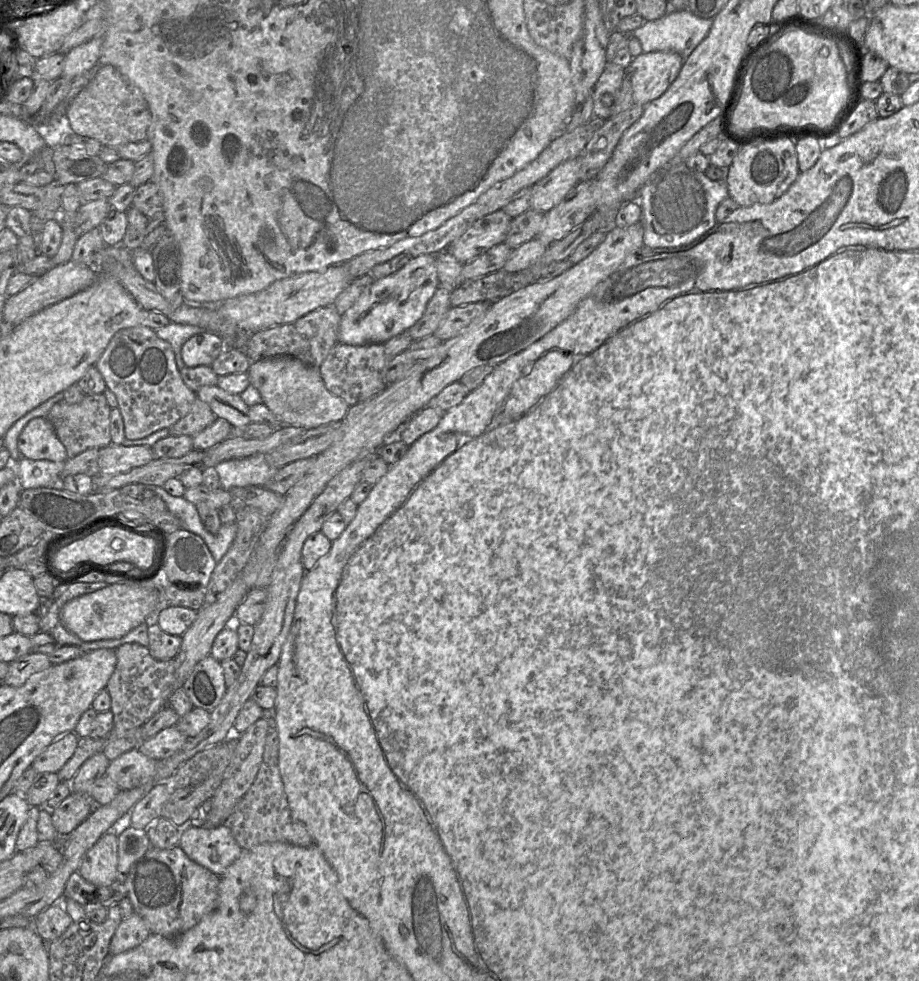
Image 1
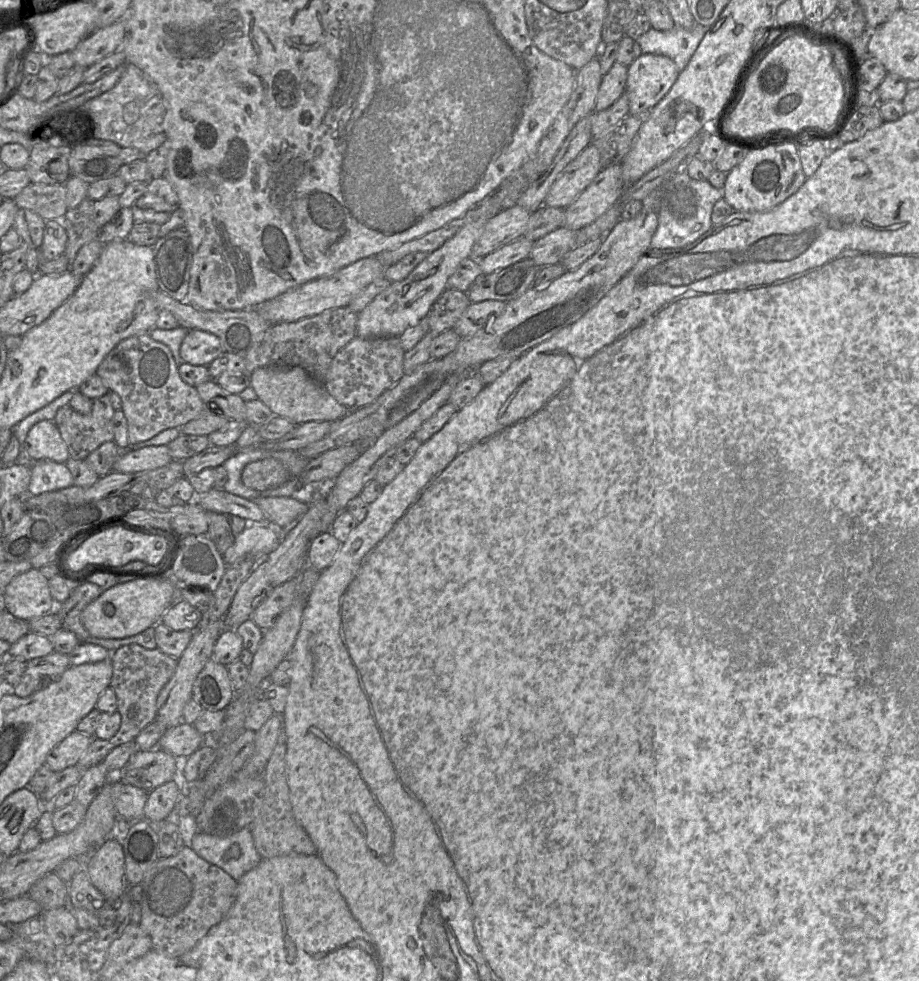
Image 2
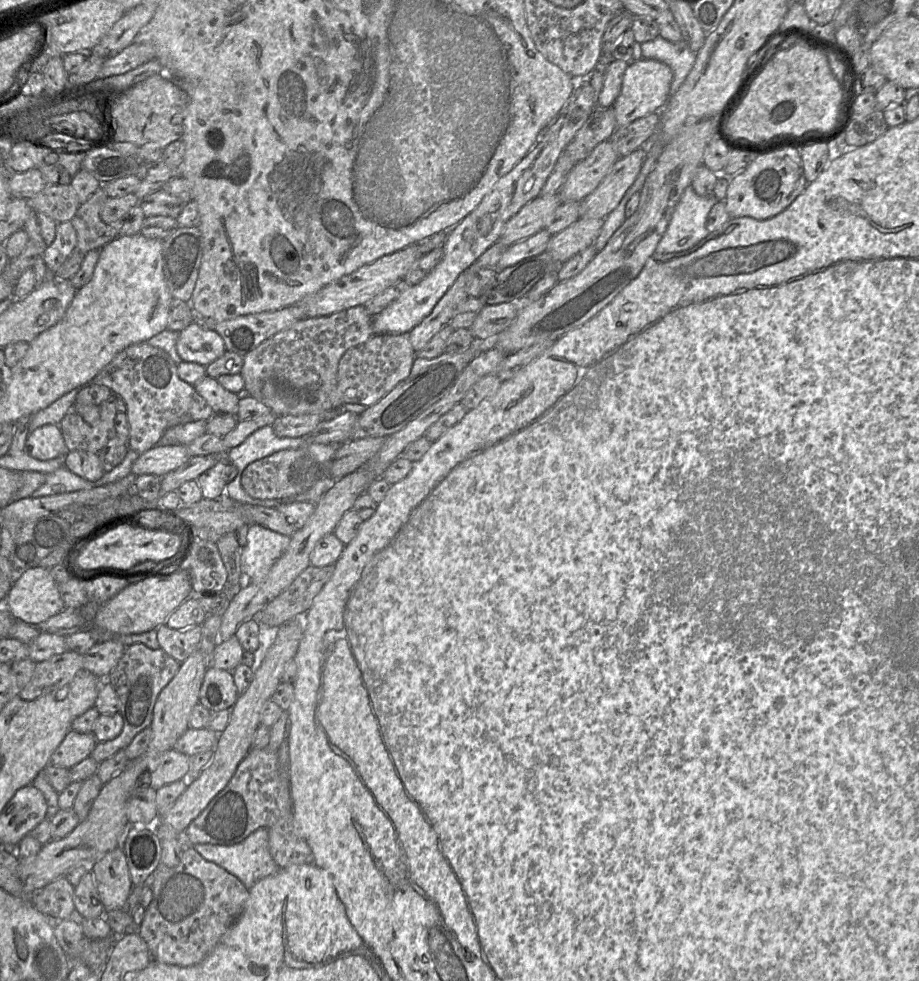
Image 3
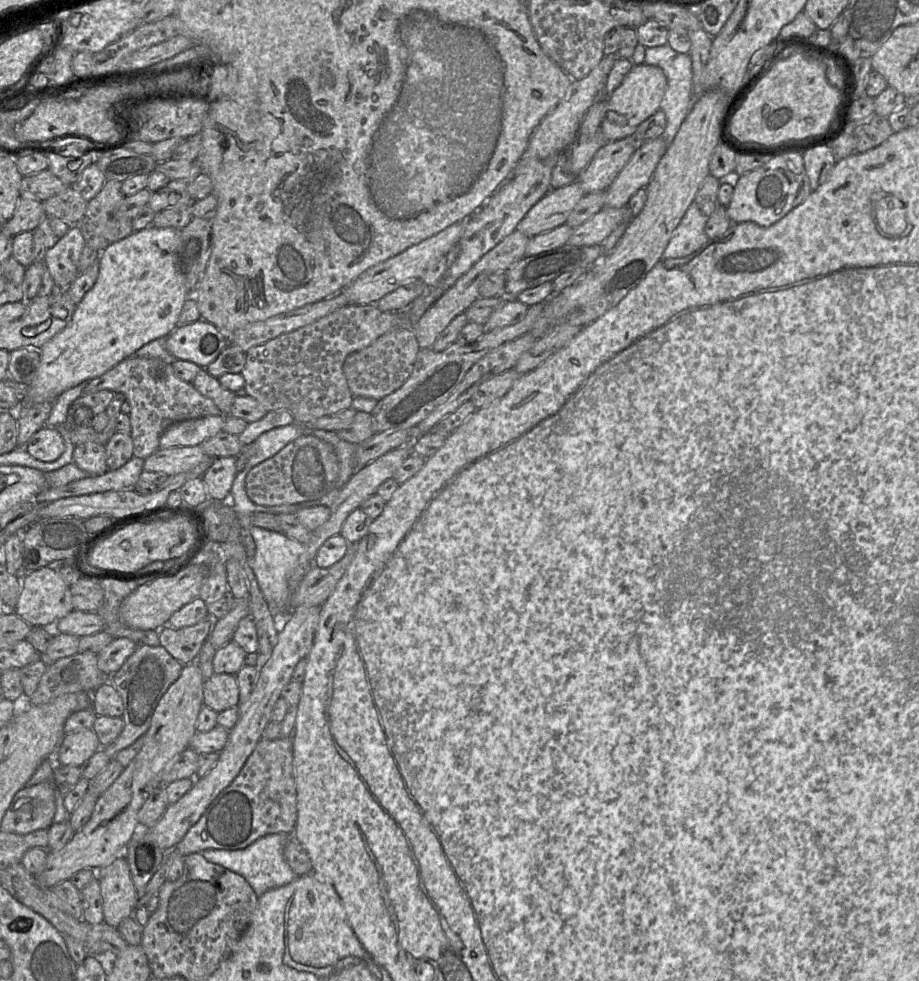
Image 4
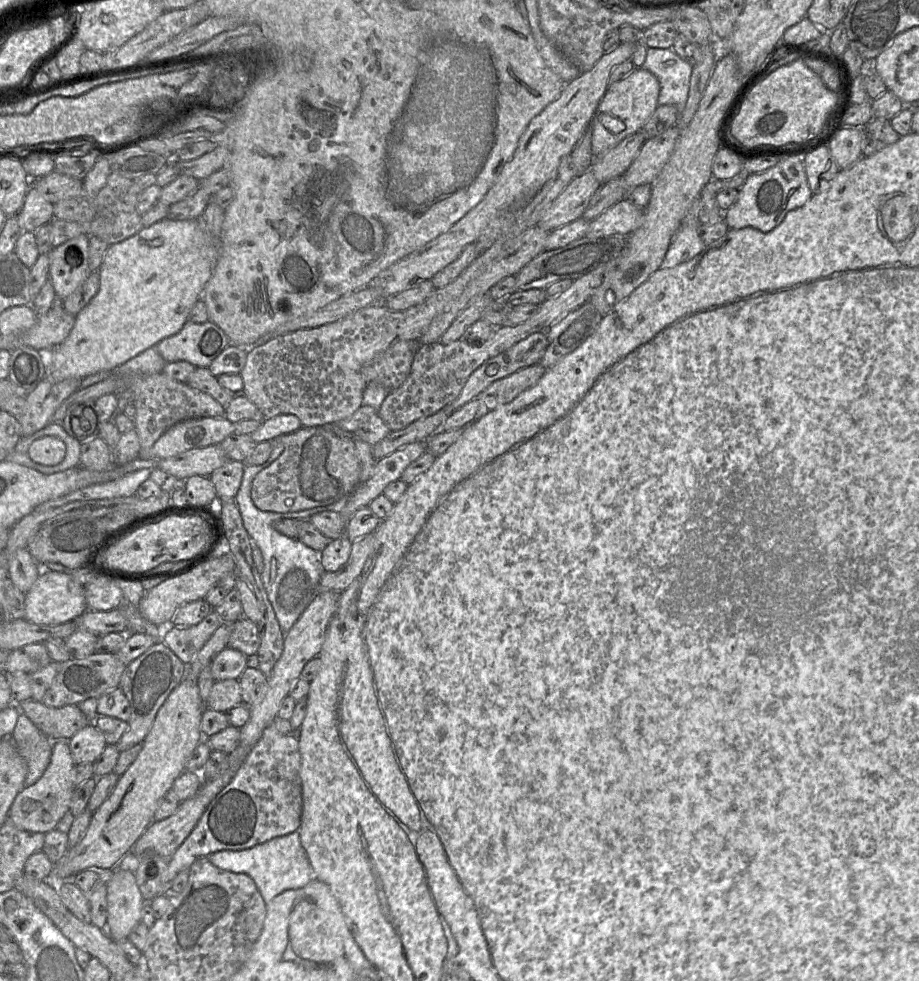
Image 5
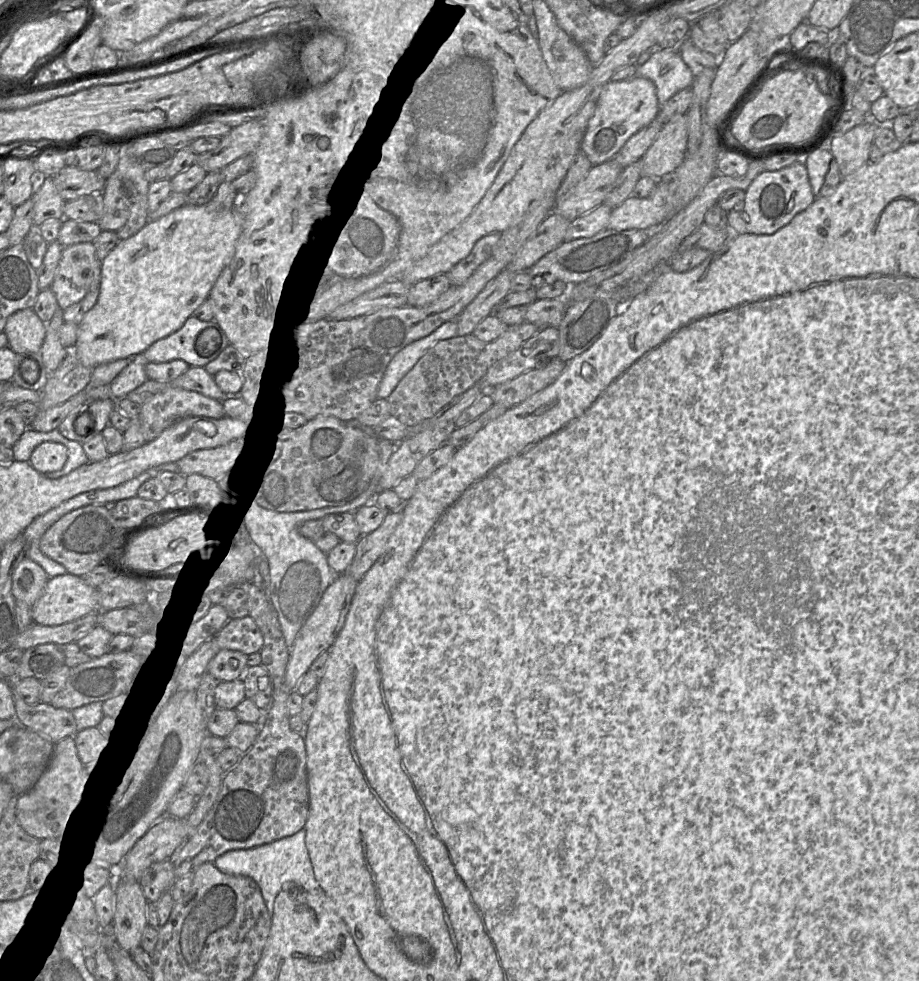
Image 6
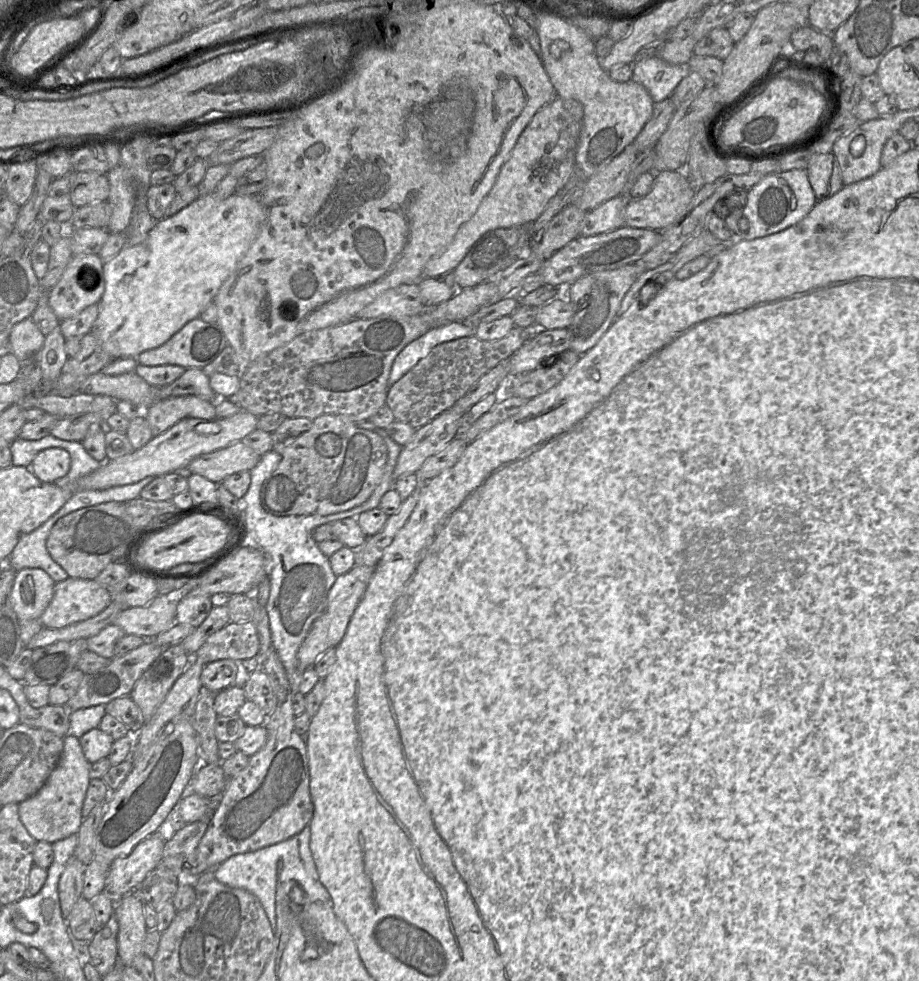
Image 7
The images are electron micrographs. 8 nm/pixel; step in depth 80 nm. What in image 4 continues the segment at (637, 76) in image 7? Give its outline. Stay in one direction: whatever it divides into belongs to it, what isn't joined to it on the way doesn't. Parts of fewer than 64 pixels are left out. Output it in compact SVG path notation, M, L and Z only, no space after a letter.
M665 44L646 47L644 64L661 68L667 78L660 109L666 116L666 128L662 137L669 146L693 105L691 58L689 54L679 53Z

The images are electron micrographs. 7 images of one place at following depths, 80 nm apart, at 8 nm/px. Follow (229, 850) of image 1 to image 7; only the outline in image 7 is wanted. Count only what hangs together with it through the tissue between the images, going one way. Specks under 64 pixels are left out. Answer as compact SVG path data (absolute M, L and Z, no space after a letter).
M310 827L277 844L262 849L231 856L215 868L215 878L222 884L241 888L252 893L261 903L273 930L276 929L276 895L278 886L293 883L298 900L292 903L300 908L309 902L330 902L331 898L319 880L318 871L310 849Z

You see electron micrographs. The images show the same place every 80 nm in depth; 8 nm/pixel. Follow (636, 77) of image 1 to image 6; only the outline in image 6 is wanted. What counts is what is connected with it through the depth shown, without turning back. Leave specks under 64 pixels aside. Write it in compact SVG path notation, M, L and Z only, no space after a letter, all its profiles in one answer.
M638 75L622 81L610 80L600 93L595 112L588 121L580 150L593 166L607 162L632 135L649 125L657 117L659 107L656 87L651 80Z

